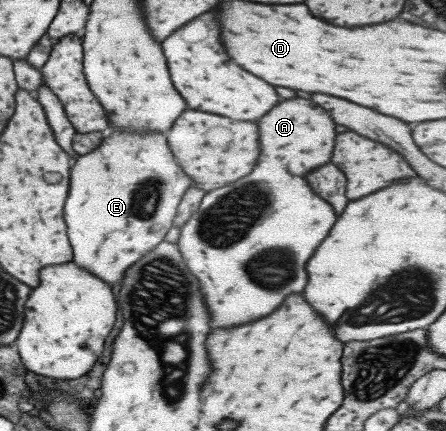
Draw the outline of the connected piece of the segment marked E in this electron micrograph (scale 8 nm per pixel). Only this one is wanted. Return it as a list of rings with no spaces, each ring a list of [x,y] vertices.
[[[130,130],[112,131],[92,153],[78,155],[70,169],[70,189],[64,203],[64,223],[71,245],[72,261],[98,276],[108,285],[120,281],[124,270],[162,241],[173,226],[178,202],[191,186],[187,176],[172,157],[164,133],[134,134]]]

